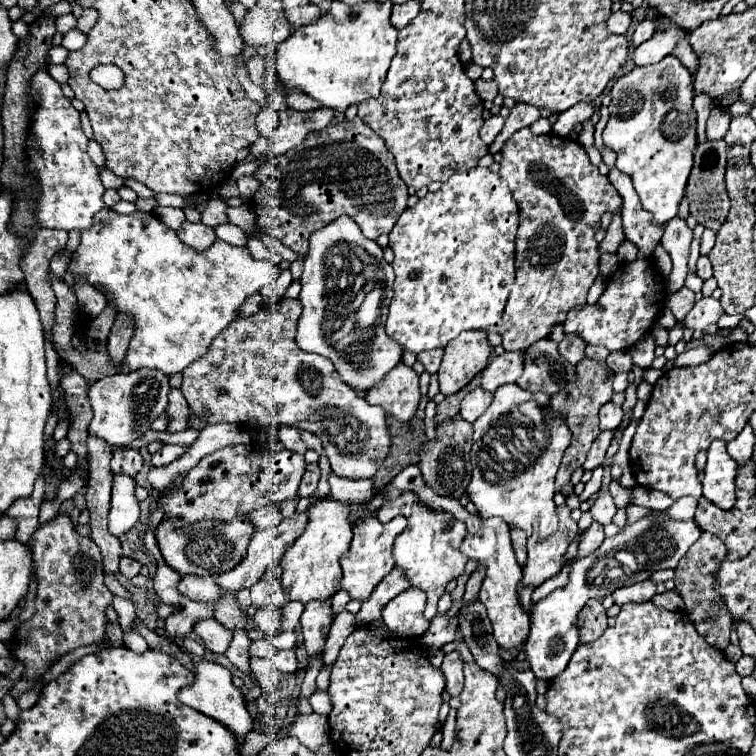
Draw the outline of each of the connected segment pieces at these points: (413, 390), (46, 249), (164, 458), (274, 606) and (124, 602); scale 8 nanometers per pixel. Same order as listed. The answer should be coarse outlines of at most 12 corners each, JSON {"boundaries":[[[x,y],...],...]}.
{"boundaries":[[[399,364],[365,400],[405,422],[419,404],[419,374]],[[39,230],[21,268],[51,338],[55,294],[49,260],[67,244],[65,230]],[[165,444],[153,454],[153,466],[167,466],[181,458],[189,446]],[[279,580],[257,582],[251,588],[255,608],[285,606]],[[114,595],[112,606],[123,631],[135,619],[135,606]]]}

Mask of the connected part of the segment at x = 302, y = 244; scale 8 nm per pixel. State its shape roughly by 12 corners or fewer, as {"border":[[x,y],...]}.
{"border":[[359,116],[259,166],[259,228],[299,256],[343,214],[369,240],[407,208]]}

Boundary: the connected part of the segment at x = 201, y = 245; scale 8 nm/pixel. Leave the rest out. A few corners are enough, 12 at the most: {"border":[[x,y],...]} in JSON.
{"border":[[183,222],[177,236],[197,252],[215,240],[215,230],[197,222]]}

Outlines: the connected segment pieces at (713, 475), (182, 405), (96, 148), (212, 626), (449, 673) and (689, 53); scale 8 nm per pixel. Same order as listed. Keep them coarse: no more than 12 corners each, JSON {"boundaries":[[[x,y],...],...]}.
{"boundaries":[[[723,440],[707,450],[703,496],[735,506],[737,462]],[[179,388],[169,392],[169,432],[187,428],[189,406]],[[95,140],[89,142],[87,152],[97,168],[103,168],[105,154]],[[201,620],[195,634],[215,654],[225,654],[233,632],[217,620]],[[459,652],[447,654],[441,668],[445,690],[453,696],[463,690],[463,660]],[[685,38],[675,46],[673,54],[689,68],[697,70],[697,56]]]}

